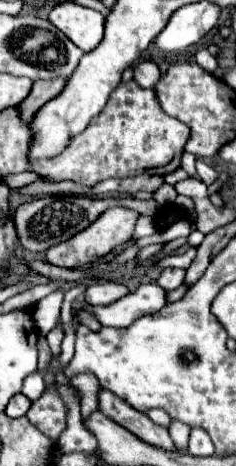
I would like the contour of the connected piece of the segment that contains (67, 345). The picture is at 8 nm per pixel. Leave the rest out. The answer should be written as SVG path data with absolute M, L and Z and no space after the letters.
M66 327L66 335L64 335L64 341L62 341L62 355L60 355L58 361L52 359L52 363L50 363L52 371L56 371L58 365L68 365L70 363L70 359L74 355L74 333L76 331L72 331L72 327Z

